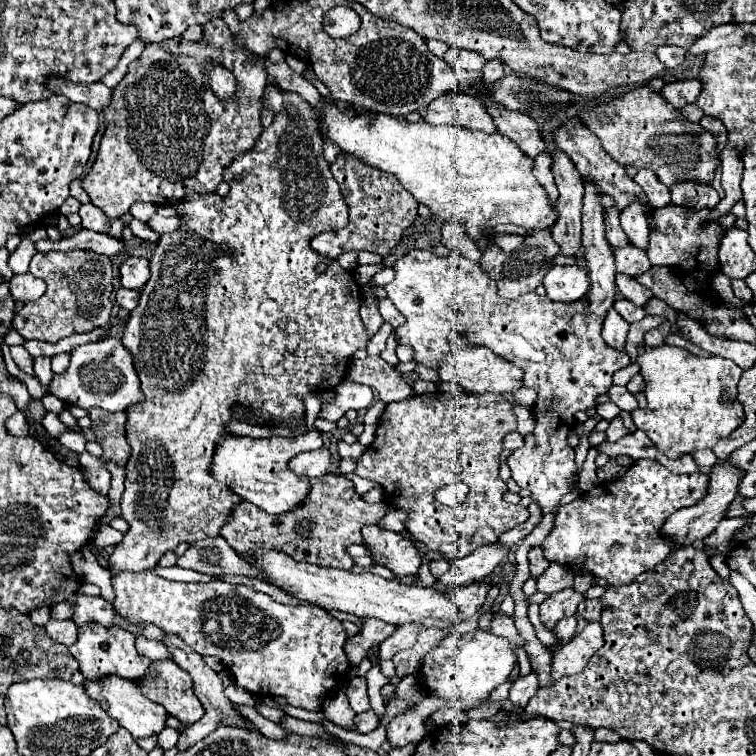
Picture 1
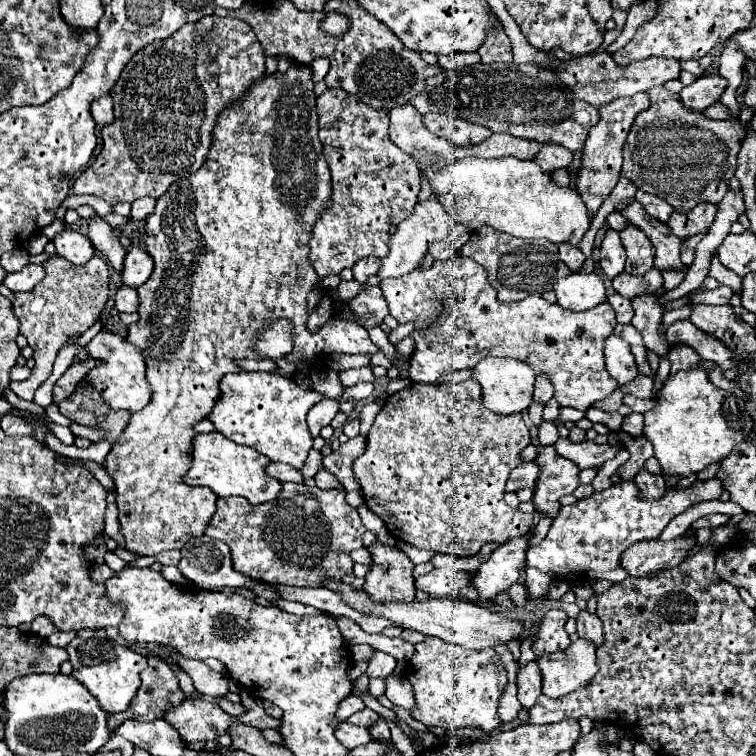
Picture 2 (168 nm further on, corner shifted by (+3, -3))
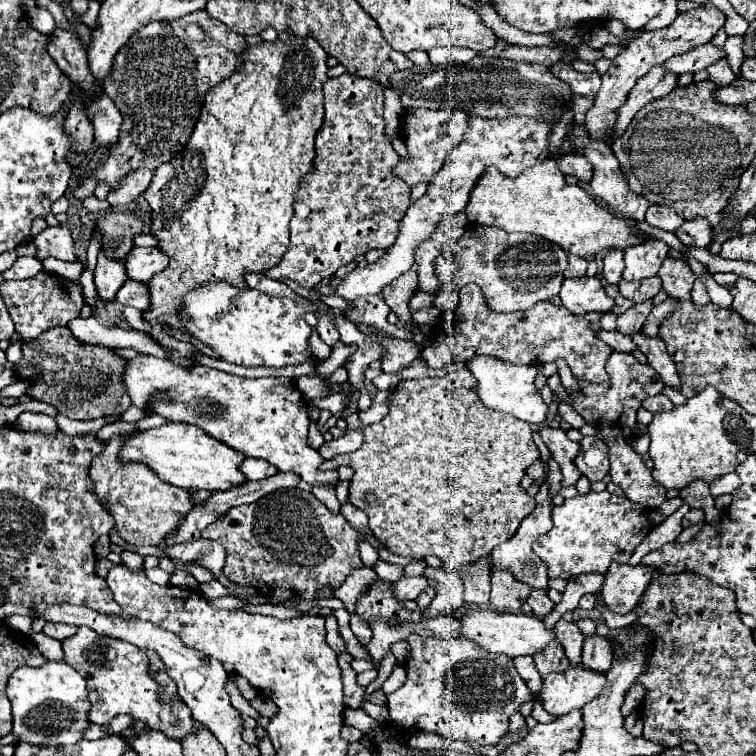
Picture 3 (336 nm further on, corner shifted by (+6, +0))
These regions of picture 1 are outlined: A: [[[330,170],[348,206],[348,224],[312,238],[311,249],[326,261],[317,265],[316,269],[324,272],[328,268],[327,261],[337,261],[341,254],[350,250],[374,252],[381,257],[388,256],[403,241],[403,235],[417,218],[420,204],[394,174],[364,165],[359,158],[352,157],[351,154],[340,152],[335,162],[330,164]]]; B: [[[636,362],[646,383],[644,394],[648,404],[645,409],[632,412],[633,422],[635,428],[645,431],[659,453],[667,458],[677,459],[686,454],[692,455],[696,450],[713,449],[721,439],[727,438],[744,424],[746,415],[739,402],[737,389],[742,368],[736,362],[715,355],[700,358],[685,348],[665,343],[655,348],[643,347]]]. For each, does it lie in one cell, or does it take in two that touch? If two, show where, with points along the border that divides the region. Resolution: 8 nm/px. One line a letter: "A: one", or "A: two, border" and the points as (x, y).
A: one
B: one

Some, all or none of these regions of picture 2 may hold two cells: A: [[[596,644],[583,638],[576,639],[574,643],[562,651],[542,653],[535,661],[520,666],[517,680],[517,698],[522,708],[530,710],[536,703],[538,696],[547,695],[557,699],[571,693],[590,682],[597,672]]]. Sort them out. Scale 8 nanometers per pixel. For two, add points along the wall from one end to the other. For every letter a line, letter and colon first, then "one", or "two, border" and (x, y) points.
A: two, border (535, 661), (540, 671), (542, 693)

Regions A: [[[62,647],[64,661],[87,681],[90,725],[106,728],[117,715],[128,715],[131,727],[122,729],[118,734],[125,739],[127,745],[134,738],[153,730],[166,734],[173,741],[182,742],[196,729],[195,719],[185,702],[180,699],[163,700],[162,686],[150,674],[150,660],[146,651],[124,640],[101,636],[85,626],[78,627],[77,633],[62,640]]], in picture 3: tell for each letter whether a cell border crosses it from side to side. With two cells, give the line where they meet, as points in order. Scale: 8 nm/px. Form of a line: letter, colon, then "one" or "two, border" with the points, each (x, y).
A: one

